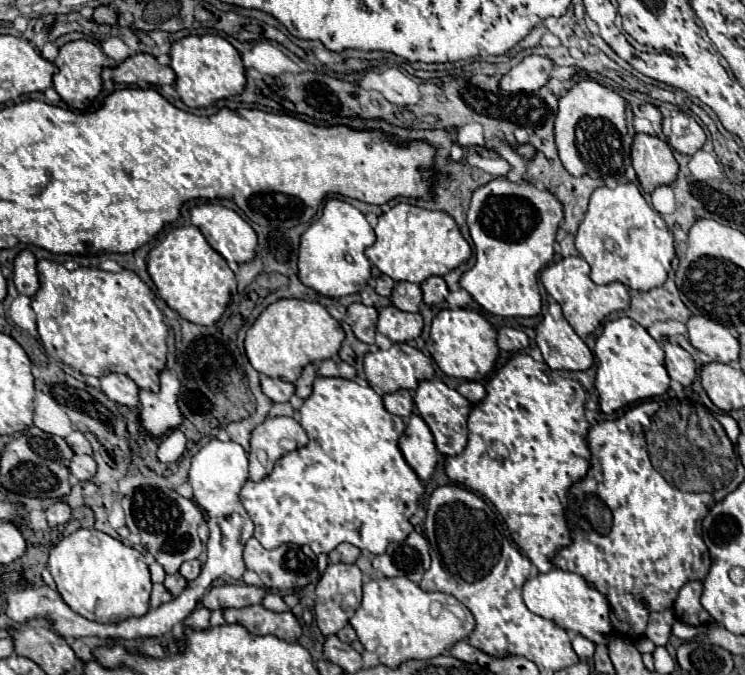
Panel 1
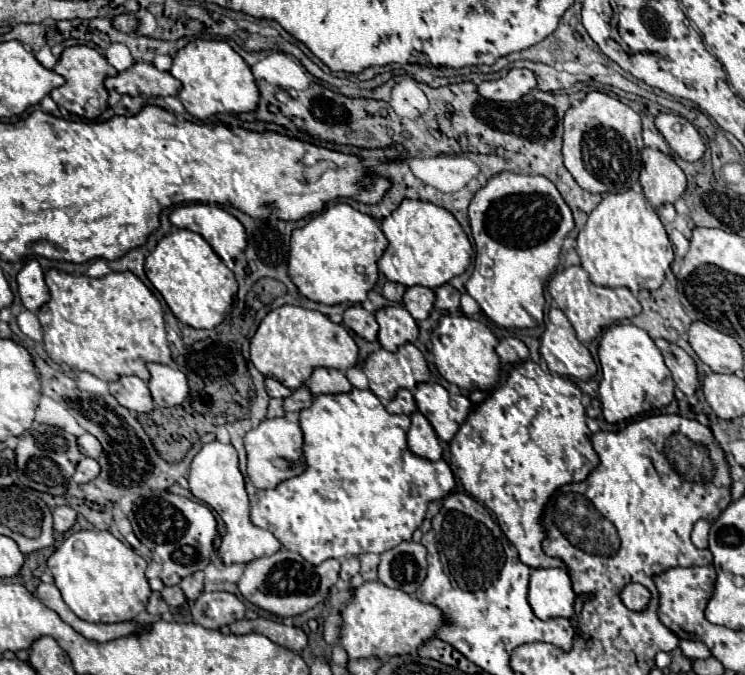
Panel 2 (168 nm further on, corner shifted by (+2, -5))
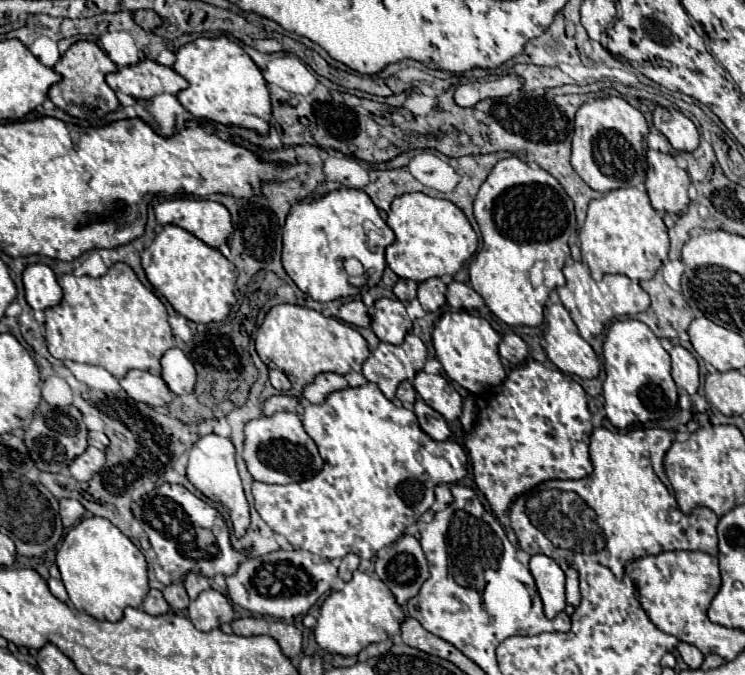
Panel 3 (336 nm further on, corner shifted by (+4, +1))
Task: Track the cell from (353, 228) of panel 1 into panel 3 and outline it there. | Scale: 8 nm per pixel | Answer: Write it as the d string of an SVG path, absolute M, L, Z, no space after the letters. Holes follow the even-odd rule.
M339 188L327 192L325 196L311 194L295 202L287 214L287 224L283 228L283 268L301 292L309 294L317 302L331 302L335 298L355 296L367 290L369 270L375 268L379 260L377 256L381 256L383 248L391 242L391 228L379 216L377 206L363 190ZM365 220L375 222L375 226L381 228L383 234L371 234L371 240L367 242L365 230L361 226ZM371 246L375 246L377 252L371 252ZM349 256L357 258L363 264L365 274L361 278L351 278L349 274L345 274L343 260Z

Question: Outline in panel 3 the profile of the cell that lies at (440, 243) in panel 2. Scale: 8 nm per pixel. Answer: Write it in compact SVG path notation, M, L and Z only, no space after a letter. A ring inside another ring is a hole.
M403 194L393 200L387 224L395 232L395 244L387 246L387 266L399 276L425 282L437 276L453 276L475 254L477 234L459 206L449 200L431 198L427 194Z

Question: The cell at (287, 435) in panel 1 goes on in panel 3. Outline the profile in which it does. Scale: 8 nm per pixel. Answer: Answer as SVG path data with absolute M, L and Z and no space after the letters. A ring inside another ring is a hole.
M277 412L273 416L261 416L245 424L245 450L243 460L249 474L257 482L265 484L289 484L305 482L321 472L323 458L319 456L317 444L305 432L301 418L295 412Z

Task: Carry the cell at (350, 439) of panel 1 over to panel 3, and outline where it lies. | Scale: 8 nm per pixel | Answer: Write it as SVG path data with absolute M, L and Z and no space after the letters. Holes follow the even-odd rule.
M367 382L359 388L345 388L333 392L325 400L325 404L309 406L301 420L307 434L315 440L325 460L325 468L313 480L301 484L277 486L253 482L253 498L257 512L275 534L285 536L293 546L321 556L323 560L343 558L347 552L355 552L359 558L371 560L383 546L391 546L409 526L413 526L431 508L435 500L433 488L437 484L453 484L463 480L467 474L467 452L459 442L437 442L427 436L421 430L417 416L409 408L395 406L391 400L387 400L373 382ZM413 482L419 482L419 488ZM355 486L361 486L365 490L355 492ZM341 492L345 492L345 496ZM417 492L419 496L415 498ZM341 500L345 504L341 504Z

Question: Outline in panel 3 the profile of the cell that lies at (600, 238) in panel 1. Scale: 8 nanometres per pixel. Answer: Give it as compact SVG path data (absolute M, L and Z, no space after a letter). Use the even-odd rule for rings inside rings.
M619 188L599 200L591 200L579 238L583 262L589 264L595 280L601 280L605 274L625 274L639 282L651 280L669 252L667 226L651 208L647 192L639 188Z

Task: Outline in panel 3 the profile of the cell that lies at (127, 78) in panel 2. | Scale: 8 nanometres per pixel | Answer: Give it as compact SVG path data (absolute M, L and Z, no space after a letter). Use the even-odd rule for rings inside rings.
M141 60L139 64L119 68L107 76L107 84L115 92L123 92L135 100L147 100L161 92L175 96L189 86L173 68L161 66L155 60Z

